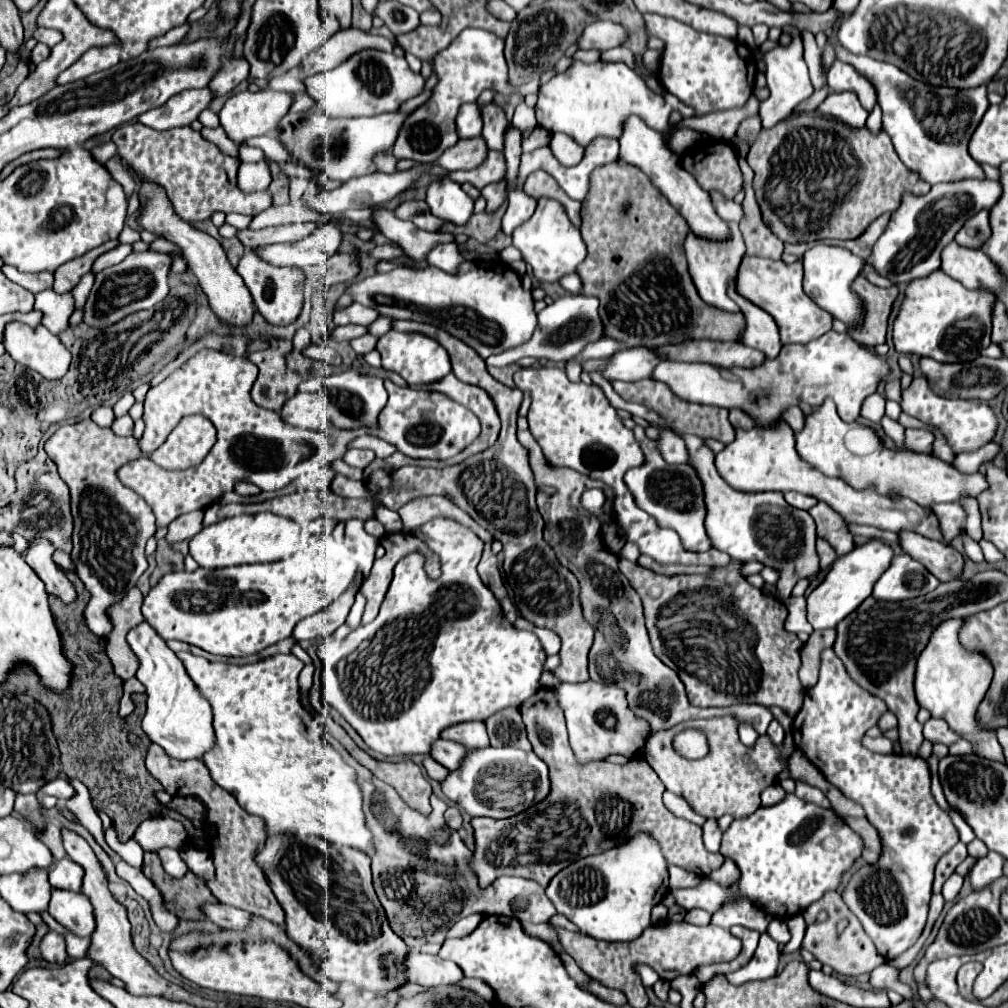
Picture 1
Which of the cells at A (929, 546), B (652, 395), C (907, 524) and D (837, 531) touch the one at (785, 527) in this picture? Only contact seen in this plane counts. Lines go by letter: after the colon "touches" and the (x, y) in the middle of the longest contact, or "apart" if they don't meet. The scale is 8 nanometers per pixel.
A: apart
B: touches (692, 433)
C: touches (735, 488)
D: touches (814, 522)

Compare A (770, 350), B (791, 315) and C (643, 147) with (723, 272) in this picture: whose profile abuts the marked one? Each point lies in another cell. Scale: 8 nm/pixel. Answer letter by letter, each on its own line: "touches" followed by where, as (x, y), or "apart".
A: touches (732, 298)
B: touches (738, 270)
C: touches (714, 240)

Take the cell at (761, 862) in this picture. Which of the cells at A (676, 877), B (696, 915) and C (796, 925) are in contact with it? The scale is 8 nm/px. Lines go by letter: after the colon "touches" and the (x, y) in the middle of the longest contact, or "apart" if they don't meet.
A: touches (688, 887)
B: touches (701, 909)
C: touches (792, 915)

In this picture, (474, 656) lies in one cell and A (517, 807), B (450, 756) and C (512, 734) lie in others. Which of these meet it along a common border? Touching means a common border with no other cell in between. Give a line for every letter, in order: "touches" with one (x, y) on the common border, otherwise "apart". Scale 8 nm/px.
A: touches (460, 723)
B: touches (433, 744)
C: touches (492, 715)

